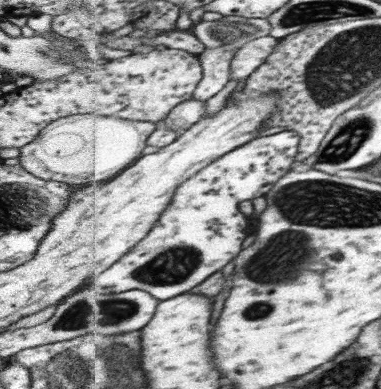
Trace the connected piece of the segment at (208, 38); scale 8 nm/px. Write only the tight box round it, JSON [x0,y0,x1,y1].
[191,16,272,100]

